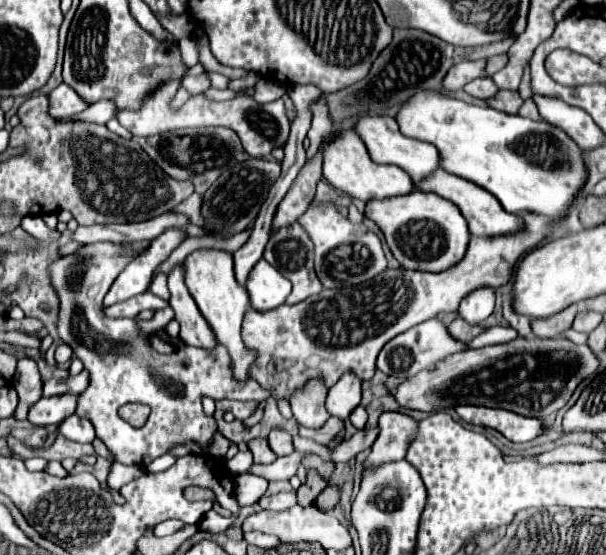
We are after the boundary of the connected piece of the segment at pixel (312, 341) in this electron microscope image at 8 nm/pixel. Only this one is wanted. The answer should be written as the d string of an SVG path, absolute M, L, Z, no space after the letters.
M524 213L522 219L526 221L526 231L520 235L506 235L506 237L494 237L494 239L482 239L472 237L466 257L442 273L422 273L422 271L406 271L406 269L386 269L382 275L358 285L358 291L346 291L346 289L324 289L320 295L314 295L298 305L282 305L274 311L254 311L248 309L244 323L242 323L242 339L248 347L258 351L258 359L250 369L250 375L254 381L258 381L264 389L272 393L276 401L290 399L296 389L302 389L310 379L322 379L324 385L330 389L344 373L354 373L358 379L368 381L374 377L376 371L376 355L386 345L386 341L394 339L396 335L404 333L406 329L434 319L438 313L456 313L462 297L466 297L470 291L482 289L482 287L500 287L504 285L516 261L522 257L522 253L542 241L542 217L534 213Z

